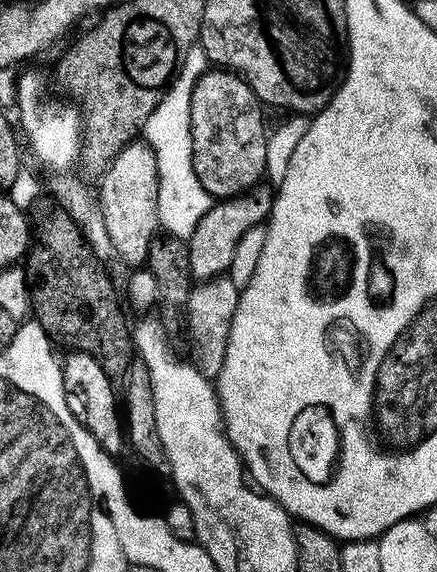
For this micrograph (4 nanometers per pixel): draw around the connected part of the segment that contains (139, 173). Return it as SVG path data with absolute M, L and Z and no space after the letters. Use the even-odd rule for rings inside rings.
M133 139L123 145L109 163L108 170L99 178L98 200L104 216L106 233L110 235L111 252L117 253L130 267L147 262L150 243L160 229L158 215L158 165L156 156L147 141Z

